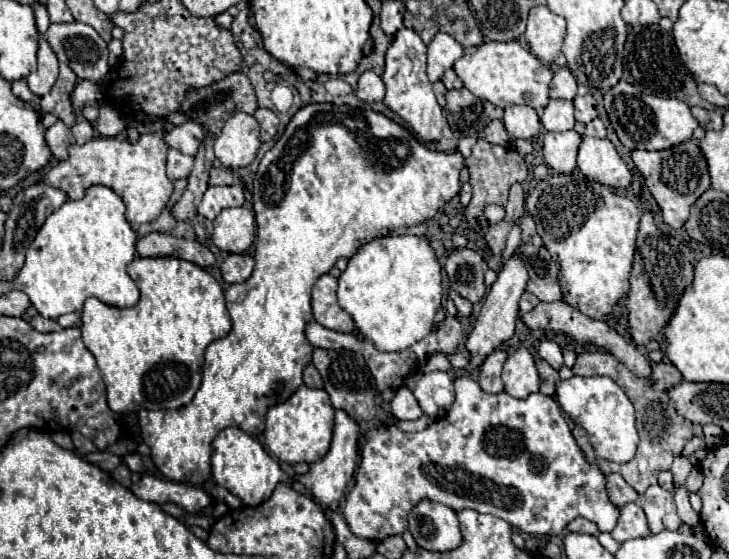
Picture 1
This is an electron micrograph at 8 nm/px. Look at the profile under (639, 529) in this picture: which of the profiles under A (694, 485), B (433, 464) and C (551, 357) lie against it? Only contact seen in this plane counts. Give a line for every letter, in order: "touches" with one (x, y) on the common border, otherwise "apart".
A: apart
B: touches (617, 520)
C: apart

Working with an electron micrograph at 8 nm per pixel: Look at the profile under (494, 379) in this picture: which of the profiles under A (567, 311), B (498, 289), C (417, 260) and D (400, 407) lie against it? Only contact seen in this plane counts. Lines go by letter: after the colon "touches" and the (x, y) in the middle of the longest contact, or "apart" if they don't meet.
A: apart
B: touches (485, 356)
C: apart
D: apart

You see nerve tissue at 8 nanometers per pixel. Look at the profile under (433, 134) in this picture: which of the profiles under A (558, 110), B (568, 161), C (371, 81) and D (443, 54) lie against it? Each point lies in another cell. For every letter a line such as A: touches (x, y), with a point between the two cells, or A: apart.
A: apart
B: apart
C: touches (384, 86)
D: touches (425, 66)

